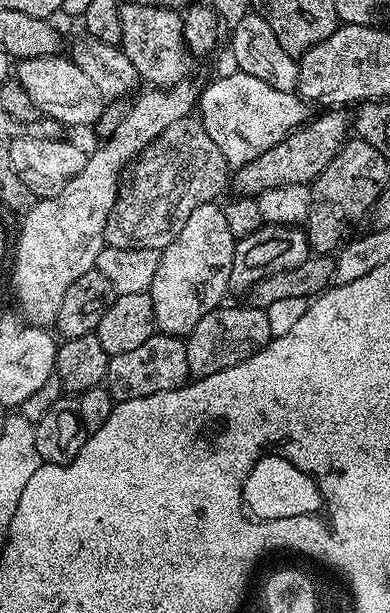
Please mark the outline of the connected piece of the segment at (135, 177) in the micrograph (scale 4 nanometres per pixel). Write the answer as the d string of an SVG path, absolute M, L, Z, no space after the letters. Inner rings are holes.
M193 115L180 118L180 122L172 122L160 138L156 138L143 152L139 152L132 167L129 169L128 177L130 181L125 181L120 195L112 206L108 214L108 222L104 226L104 238L106 244L111 248L156 248L164 249L180 234L188 214L196 210L196 206L204 206L217 201L218 195L222 192L222 187L228 184L228 165L224 154L208 138L204 130L201 119Z

